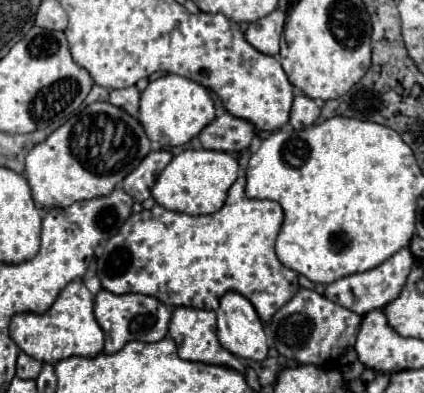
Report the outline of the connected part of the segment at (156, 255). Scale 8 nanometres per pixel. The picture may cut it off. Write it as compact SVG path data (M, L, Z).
M239 175L229 187L223 207L211 215L187 215L167 211L155 205L151 211L133 213L127 223L103 245L103 257L97 259L97 277L103 289L123 295L123 293L143 293L163 301L169 307L197 307L197 309L217 309L219 299L227 291L237 291L247 297L263 323L267 323L273 313L287 303L299 289L297 273L285 267L275 255L275 239L283 223L283 209L275 201L249 199L245 195L245 177Z

